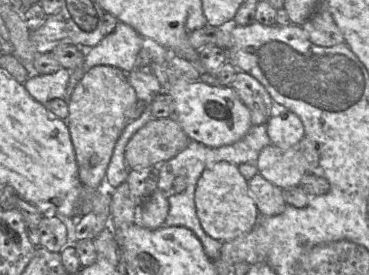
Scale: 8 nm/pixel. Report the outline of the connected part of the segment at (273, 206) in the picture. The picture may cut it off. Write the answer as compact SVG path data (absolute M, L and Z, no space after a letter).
M256 173L247 180L249 192L259 213L263 215L278 215L287 207L282 189Z

